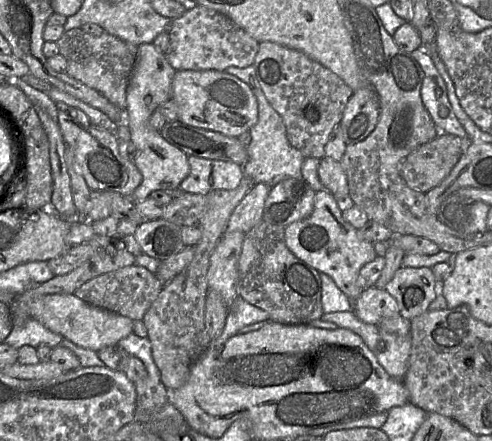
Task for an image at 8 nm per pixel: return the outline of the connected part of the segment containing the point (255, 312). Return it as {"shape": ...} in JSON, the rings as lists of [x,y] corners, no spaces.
{"shape":[[[237,296],[233,305],[229,308],[223,331],[215,340],[211,341],[209,347],[220,346],[229,338],[238,334],[243,327],[268,320],[269,318],[270,315],[266,311]]]}

